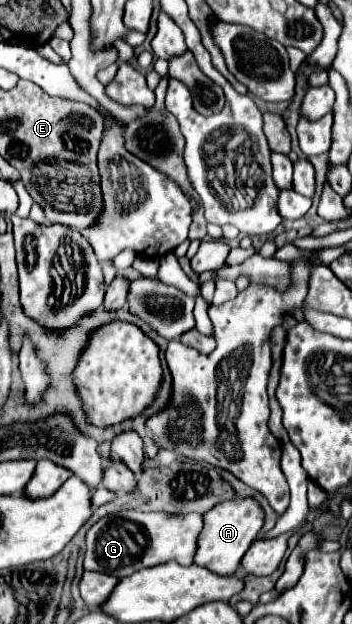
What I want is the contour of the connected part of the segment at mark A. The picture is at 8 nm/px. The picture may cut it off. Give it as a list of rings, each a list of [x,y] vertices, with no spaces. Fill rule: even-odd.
[[[254,499],[218,503],[204,515],[204,527],[202,527],[202,535],[198,535],[198,553],[194,555],[194,563],[214,571],[216,575],[236,573],[242,555],[258,537],[262,523],[264,523],[264,511]]]

